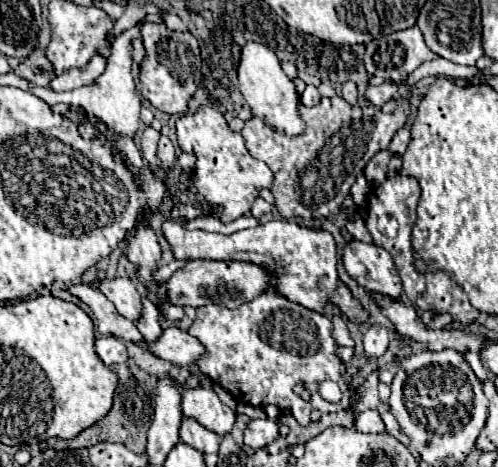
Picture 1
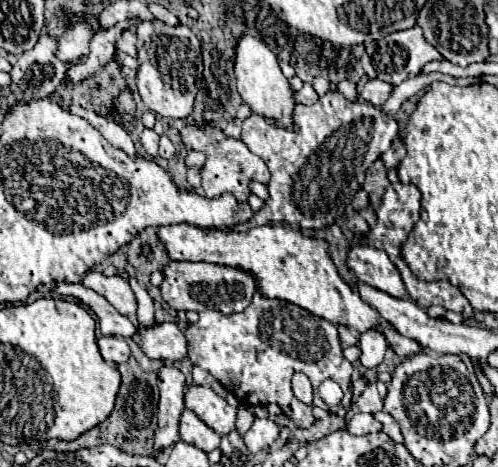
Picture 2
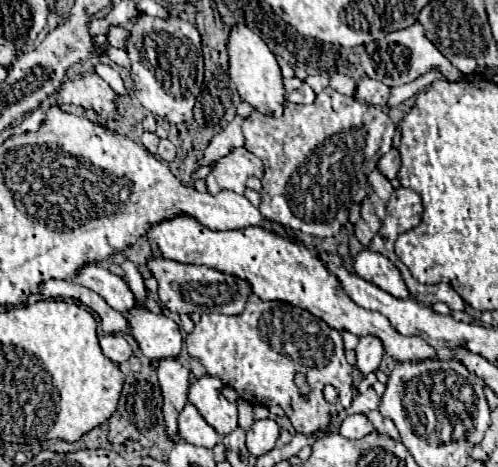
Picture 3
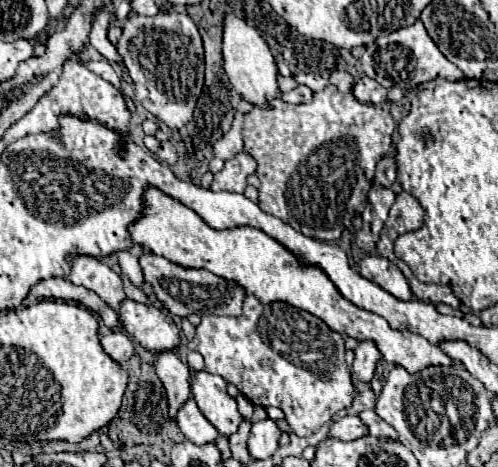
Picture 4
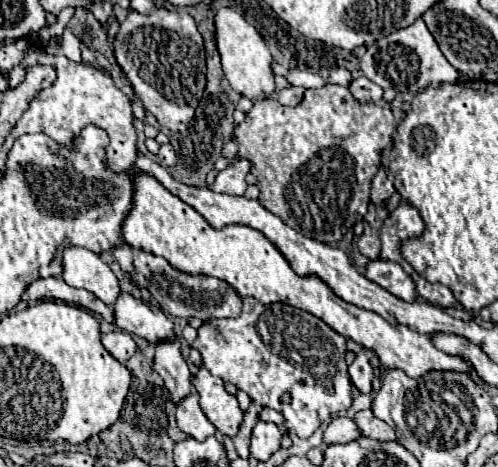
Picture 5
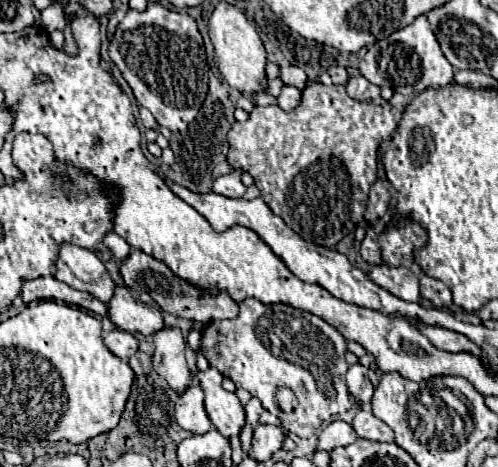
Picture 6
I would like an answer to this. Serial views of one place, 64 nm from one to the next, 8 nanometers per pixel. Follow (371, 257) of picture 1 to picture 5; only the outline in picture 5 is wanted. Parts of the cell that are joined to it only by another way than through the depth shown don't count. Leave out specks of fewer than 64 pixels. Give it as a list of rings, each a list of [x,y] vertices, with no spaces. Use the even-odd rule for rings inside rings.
[[[370,260],[366,264],[364,276],[404,302],[416,300],[416,286],[412,278],[400,268],[400,264],[392,264],[388,260]]]

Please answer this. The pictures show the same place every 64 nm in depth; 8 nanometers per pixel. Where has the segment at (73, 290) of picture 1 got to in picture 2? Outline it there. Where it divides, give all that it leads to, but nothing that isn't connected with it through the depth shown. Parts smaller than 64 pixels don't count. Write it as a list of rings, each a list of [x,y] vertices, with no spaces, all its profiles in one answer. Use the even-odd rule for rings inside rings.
[[[56,284],[54,292],[64,294],[64,296],[72,296],[76,300],[80,300],[82,304],[90,306],[90,310],[98,316],[100,328],[108,334],[108,336],[124,336],[124,338],[132,338],[136,334],[136,326],[132,324],[130,318],[122,316],[104,296],[100,296],[98,292],[82,286],[82,284]]]

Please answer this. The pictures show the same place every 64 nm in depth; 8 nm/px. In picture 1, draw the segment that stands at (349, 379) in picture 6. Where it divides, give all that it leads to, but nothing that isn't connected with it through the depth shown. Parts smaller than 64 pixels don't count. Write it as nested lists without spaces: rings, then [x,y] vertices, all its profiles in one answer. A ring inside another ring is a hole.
[[[382,324],[370,326],[370,330],[364,334],[364,350],[370,358],[380,358],[390,342],[390,334]]]

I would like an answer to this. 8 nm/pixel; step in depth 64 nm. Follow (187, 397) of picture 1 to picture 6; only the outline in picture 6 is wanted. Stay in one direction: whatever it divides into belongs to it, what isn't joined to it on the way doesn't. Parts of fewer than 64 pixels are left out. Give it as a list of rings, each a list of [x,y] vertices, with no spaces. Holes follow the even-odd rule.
[[[210,367],[198,372],[200,388],[204,390],[204,408],[216,430],[224,436],[238,436],[244,426],[244,408],[236,394],[226,392],[221,386],[224,376]]]

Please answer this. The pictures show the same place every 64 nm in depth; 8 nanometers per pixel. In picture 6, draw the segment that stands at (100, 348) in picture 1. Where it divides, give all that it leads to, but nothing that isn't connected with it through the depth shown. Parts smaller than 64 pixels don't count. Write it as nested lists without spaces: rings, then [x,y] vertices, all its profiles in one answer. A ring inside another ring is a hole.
[[[120,328],[104,334],[104,344],[114,356],[118,356],[124,362],[138,350],[138,340],[130,332],[124,332]]]

